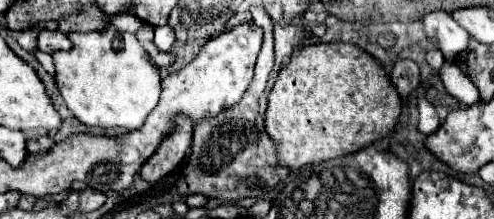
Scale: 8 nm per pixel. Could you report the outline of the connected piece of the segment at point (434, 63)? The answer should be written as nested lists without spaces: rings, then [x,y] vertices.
[[[432,49],[432,51],[428,51],[428,53],[426,53],[426,61],[428,61],[430,69],[434,69],[434,71],[440,71],[442,65],[444,65],[444,57],[442,57],[440,49]]]

